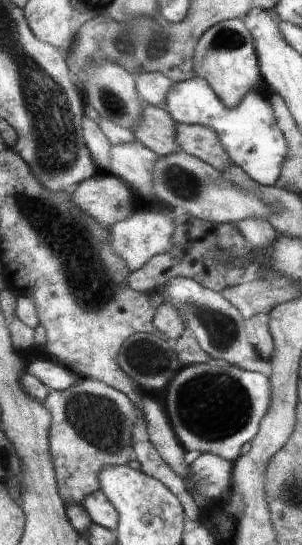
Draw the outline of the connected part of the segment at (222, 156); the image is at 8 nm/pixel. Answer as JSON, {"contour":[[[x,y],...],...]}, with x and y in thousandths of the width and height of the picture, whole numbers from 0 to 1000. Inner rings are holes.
{"contour":[[[583,228],[579,261],[609,281],[636,283],[719,312],[742,314],[768,301],[752,275],[725,257],[725,246],[689,231]]]}

